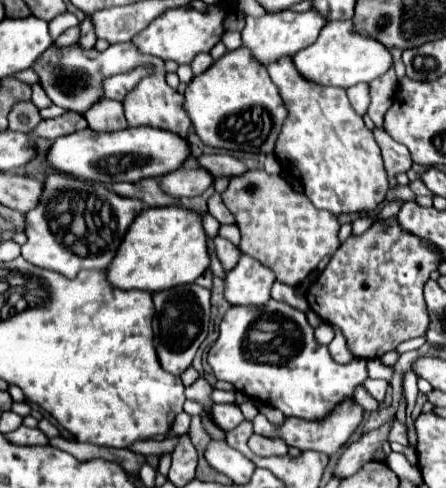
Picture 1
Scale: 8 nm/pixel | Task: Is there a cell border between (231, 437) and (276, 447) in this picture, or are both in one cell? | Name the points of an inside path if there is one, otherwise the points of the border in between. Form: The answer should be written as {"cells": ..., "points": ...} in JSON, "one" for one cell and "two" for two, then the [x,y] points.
{"cells":"two","points":[[253,456],[253,454],[251,453],[252,450],[250,450],[250,447],[247,444],[247,440],[249,440],[252,437],[252,434],[254,433]]}

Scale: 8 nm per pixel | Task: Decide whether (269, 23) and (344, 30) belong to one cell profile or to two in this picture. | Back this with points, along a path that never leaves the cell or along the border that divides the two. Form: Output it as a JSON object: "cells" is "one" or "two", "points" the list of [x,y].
{"cells":"two","points":[[290,57],[297,55],[304,48],[310,47],[310,44],[313,44],[318,39],[319,33],[327,22]]}

